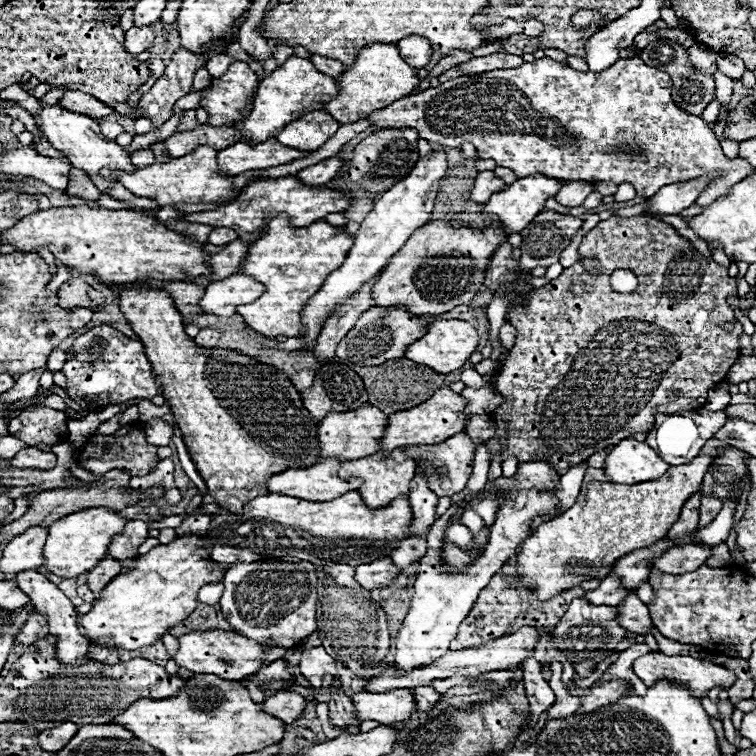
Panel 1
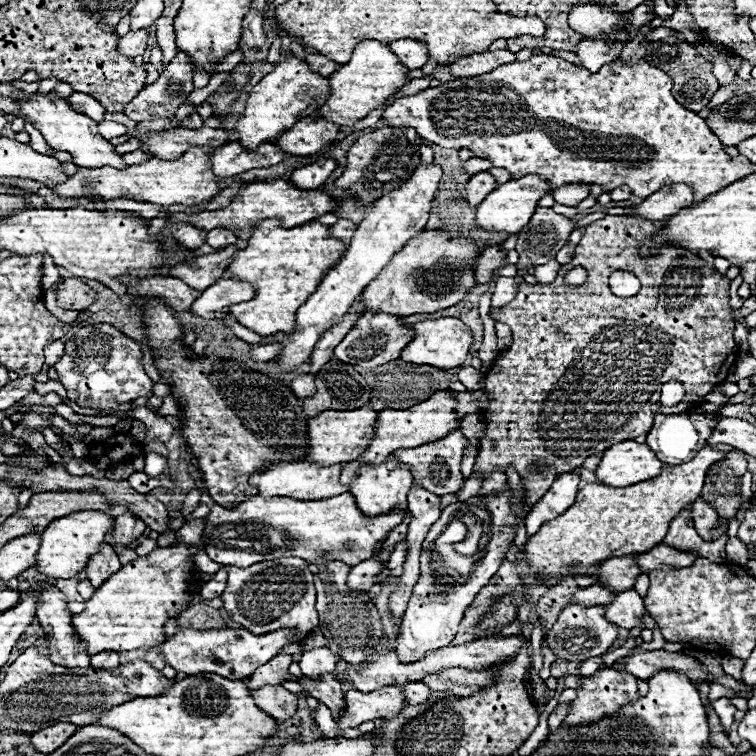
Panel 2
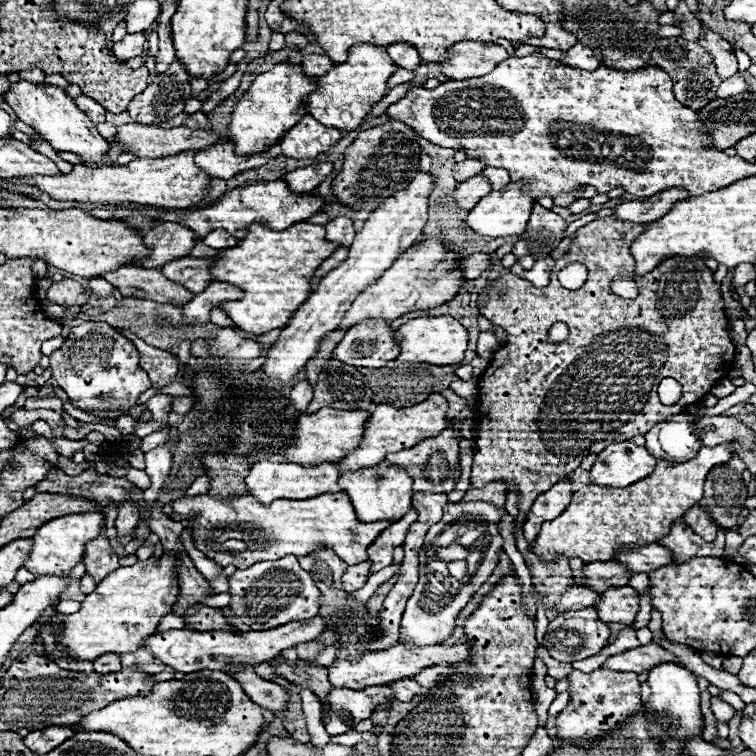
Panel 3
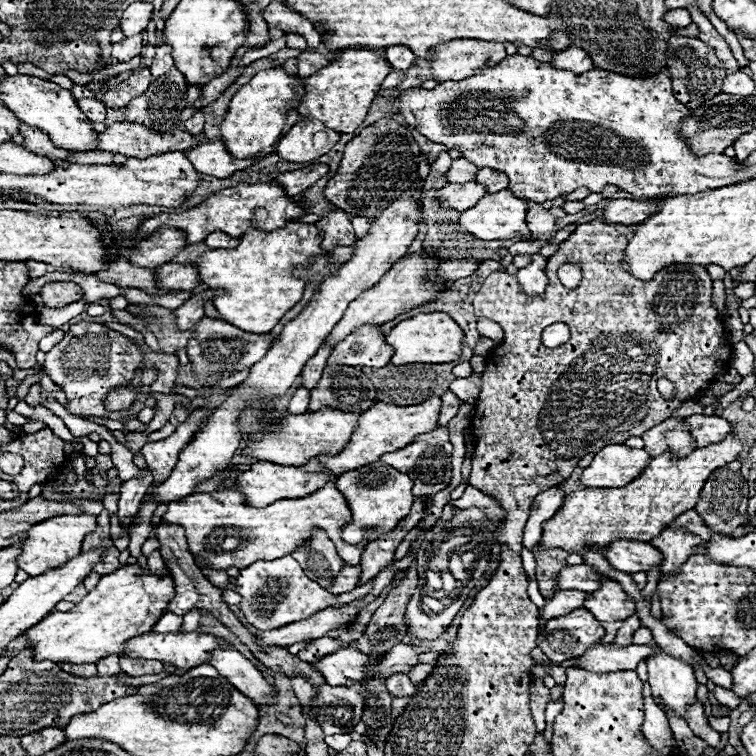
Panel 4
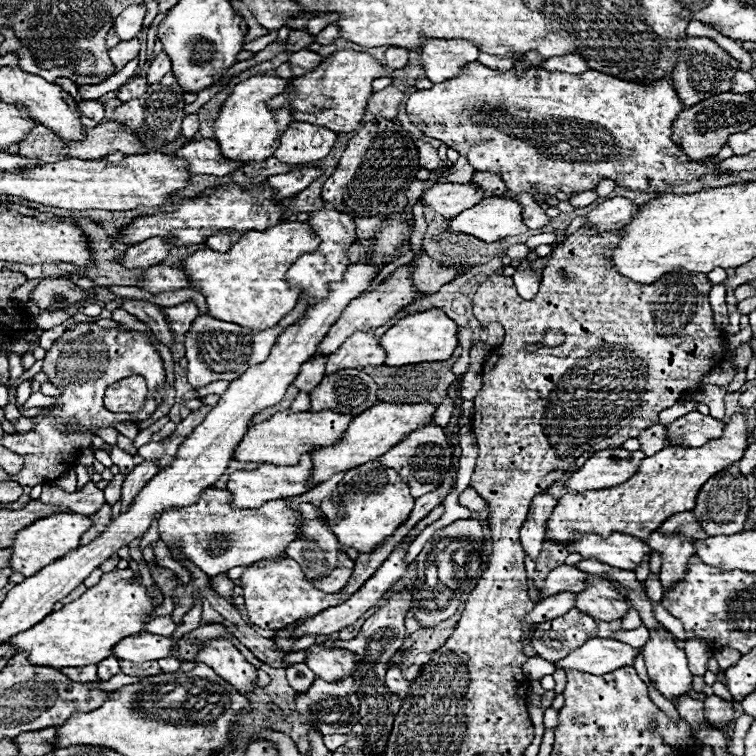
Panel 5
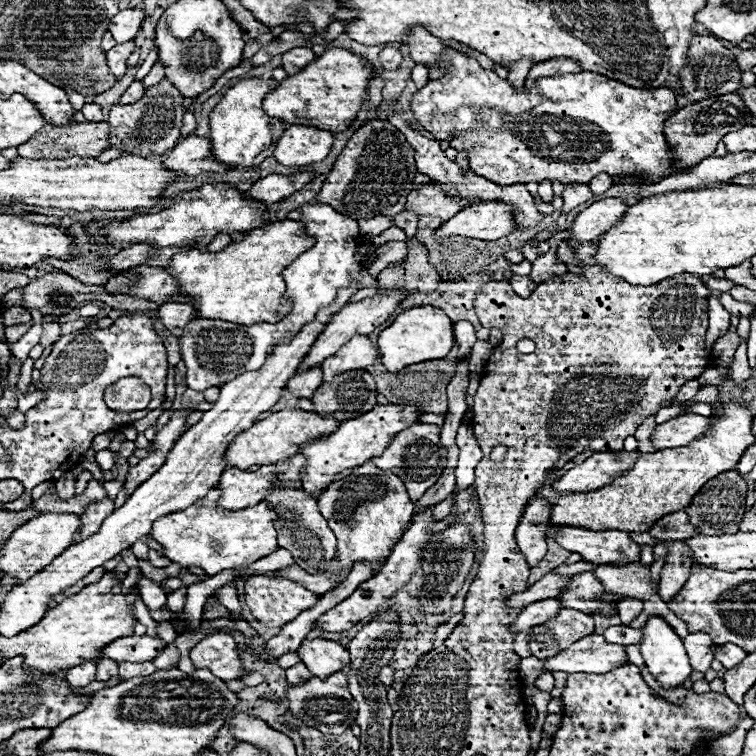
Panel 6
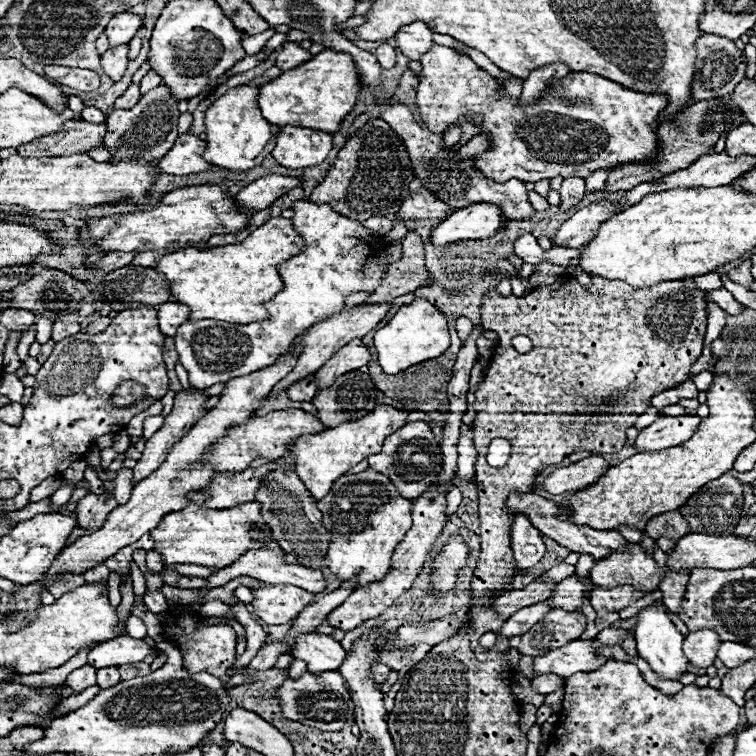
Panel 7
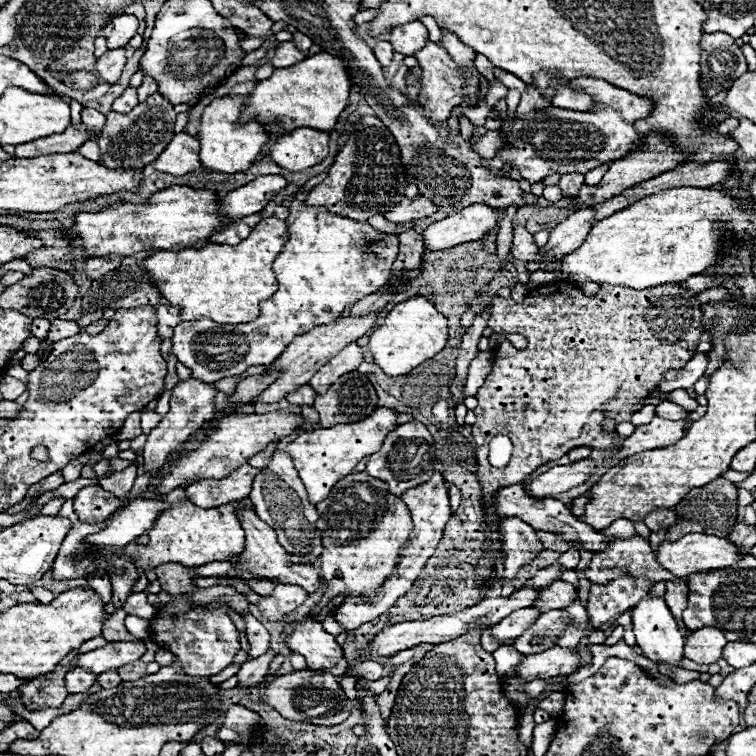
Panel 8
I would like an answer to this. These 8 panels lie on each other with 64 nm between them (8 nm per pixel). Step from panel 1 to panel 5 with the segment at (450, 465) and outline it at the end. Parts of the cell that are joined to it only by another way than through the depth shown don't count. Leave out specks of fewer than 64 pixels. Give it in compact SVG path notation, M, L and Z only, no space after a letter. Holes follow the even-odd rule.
M430 424L422 430L414 430L412 434L408 434L406 440L402 440L398 446L394 446L386 454L382 454L378 458L378 462L384 464L386 468L394 468L400 476L404 476L410 484L410 494L414 498L420 498L420 496L436 490L438 486L442 486L442 482L450 470L450 458L452 458L452 448L446 442L444 428Z

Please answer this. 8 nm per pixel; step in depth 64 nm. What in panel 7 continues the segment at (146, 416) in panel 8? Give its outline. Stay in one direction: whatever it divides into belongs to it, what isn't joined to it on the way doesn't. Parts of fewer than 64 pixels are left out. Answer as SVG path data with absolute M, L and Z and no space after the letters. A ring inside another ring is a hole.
M151 416L143 422L143 437L150 438L163 424L163 416Z

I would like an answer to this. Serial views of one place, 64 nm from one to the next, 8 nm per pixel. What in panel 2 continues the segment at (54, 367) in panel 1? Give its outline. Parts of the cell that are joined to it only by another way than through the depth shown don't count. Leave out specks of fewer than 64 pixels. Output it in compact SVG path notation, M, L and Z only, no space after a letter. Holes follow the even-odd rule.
M58 340L58 342L52 342L52 344L48 344L46 348L44 348L44 354L46 354L46 364L50 366L50 368L54 368L56 366L56 362L62 358L62 354L64 354L64 344Z

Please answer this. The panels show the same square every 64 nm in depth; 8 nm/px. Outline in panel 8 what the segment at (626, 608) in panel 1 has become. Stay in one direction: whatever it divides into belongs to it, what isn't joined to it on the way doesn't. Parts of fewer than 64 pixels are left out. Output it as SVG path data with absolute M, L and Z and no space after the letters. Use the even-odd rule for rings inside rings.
M558 580L546 588L540 588L540 600L534 602L534 608L546 612L546 610L564 610L578 598L578 588L572 586L570 582Z

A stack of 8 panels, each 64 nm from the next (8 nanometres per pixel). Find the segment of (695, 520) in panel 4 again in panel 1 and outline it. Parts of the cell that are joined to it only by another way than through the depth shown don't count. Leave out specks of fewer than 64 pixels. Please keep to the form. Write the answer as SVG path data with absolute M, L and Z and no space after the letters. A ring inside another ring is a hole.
M702 496L702 504L700 504L700 526L706 526L708 522L714 520L714 516L720 512L722 502L718 502L718 498L710 498L710 496Z

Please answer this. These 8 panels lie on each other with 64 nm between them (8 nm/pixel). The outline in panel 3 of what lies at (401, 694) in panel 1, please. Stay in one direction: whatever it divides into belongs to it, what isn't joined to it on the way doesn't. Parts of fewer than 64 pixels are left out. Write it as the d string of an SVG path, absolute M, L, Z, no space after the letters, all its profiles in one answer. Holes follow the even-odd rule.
M372 686L366 690L336 688L328 694L328 704L324 704L324 710L330 716L326 730L330 736L344 734L346 726L356 726L358 722L368 720L376 706L392 700L394 692L390 686Z

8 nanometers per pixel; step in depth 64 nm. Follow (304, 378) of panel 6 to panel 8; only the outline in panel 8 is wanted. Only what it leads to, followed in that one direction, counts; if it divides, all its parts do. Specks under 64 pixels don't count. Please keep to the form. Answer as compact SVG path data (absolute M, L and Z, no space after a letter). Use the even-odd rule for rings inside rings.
M306 384L306 386L302 386L302 388L298 388L298 390L294 390L294 394L288 394L286 398L288 398L288 402L292 402L292 404L312 404L314 402L314 390L310 390L310 386Z

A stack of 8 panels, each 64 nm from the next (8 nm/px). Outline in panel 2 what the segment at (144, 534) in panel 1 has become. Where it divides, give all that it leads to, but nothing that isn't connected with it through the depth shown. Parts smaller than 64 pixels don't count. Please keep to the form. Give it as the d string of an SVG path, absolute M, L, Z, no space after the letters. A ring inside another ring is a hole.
M122 514L116 518L116 528L112 532L112 540L110 546L118 552L120 548L130 548L130 544L140 538L146 530L146 524L130 514Z

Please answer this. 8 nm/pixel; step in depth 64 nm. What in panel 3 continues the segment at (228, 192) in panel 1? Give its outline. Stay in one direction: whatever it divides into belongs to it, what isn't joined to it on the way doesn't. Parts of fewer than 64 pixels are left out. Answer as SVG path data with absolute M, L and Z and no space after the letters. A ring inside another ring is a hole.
M196 150L182 152L168 158L138 158L126 166L88 168L84 164L76 164L70 174L12 178L12 182L26 182L38 186L54 200L76 200L76 202L94 202L94 204L136 202L136 204L150 204L160 208L188 208L204 200L210 190L210 174L206 174L194 164L194 154Z

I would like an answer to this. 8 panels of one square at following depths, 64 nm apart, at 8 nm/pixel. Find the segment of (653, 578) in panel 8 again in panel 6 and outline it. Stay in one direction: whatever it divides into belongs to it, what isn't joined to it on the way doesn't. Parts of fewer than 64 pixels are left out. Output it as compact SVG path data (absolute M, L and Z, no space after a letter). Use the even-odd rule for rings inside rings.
M640 562L626 566L602 564L598 566L598 570L594 570L594 574L604 584L604 588L614 594L646 602L656 592L650 582L650 568L644 568Z

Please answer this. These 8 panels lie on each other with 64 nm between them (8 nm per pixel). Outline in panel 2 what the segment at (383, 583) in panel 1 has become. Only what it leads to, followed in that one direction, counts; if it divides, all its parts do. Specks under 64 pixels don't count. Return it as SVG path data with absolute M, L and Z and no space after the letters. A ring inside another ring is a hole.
M370 558L366 562L360 562L356 566L352 566L350 570L350 576L348 576L348 586L352 590L370 590L370 586L374 586L378 580L376 576L386 570L388 566L382 564L380 560L376 558Z

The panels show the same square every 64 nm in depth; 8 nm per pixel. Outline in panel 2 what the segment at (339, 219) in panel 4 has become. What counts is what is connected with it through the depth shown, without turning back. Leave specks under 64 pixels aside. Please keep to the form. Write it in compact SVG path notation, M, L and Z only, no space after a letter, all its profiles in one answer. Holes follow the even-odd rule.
M340 218L334 226L330 226L330 232L332 232L332 236L334 238L340 238L342 242L350 242L350 238L352 238L352 234L354 234L354 230L356 230L356 224L352 224L350 220L344 220L344 218Z

